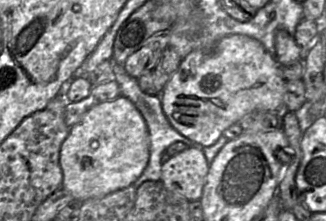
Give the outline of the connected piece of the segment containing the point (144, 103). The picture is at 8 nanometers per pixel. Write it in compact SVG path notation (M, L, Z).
M112 62L112 68L114 73L114 80L118 83L120 88L120 94L128 98L136 106L136 108L142 114L148 129L149 160L142 174L133 183L134 188L138 189L140 185L146 181L159 181L161 179L161 166L162 166L161 156L163 152L167 149L167 147L169 147L171 144L175 142L183 142L188 147L196 147L196 146L194 146L195 144L194 142L192 142L185 136L181 135L171 126L162 110L160 96L148 95L144 93L139 87L137 78L131 77L126 72L124 65L119 65L115 62Z

